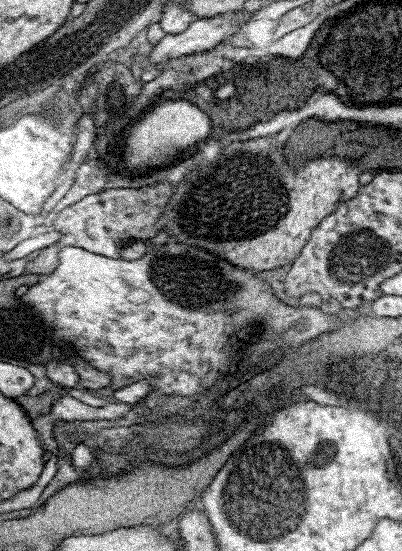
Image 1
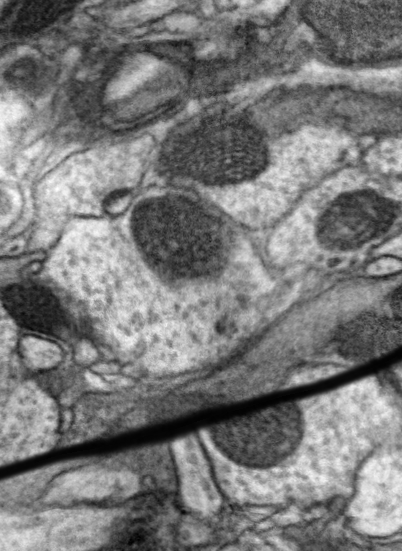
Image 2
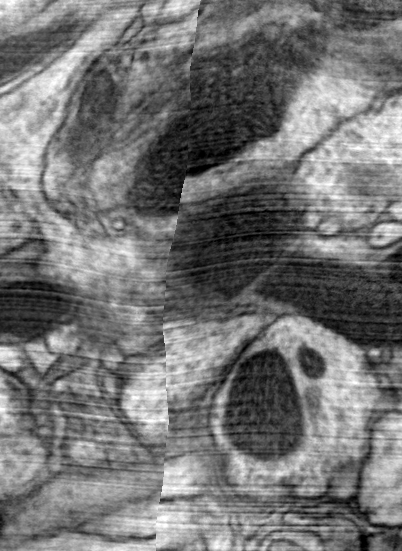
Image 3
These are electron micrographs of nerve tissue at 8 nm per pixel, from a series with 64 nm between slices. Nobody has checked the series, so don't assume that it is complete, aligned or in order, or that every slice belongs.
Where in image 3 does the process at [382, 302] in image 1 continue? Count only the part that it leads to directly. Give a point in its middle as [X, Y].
[384, 234]

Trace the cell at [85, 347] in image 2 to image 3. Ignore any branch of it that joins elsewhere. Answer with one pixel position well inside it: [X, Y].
[66, 340]

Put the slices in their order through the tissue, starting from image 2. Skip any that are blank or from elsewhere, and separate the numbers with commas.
2, 1, 3

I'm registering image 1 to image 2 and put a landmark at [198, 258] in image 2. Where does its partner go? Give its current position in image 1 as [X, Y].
[217, 300]

